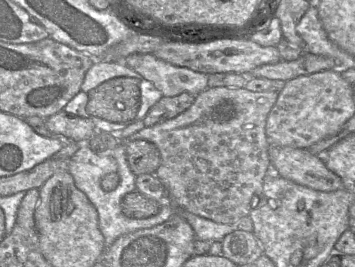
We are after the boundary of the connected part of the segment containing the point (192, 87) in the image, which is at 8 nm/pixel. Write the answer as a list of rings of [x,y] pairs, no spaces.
[[[152,53],[131,54],[122,62],[152,82],[165,97],[182,93],[196,96],[208,88],[208,74],[175,66]]]

